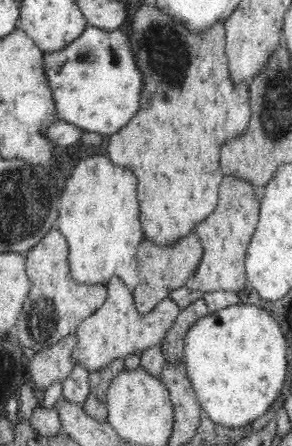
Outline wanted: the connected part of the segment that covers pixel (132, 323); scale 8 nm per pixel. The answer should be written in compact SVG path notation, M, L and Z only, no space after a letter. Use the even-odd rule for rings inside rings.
M113 276L106 287L108 296L105 304L80 322L76 330L77 344L72 351L72 359L89 372L101 370L115 358L125 359L129 354L141 354L143 350L157 346L165 338L167 330L173 326L180 312L177 304L167 298L147 314L139 314L132 291L120 278Z

